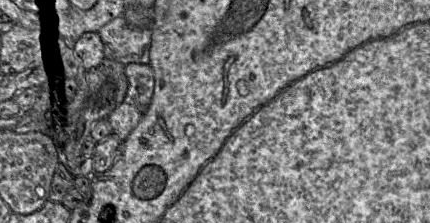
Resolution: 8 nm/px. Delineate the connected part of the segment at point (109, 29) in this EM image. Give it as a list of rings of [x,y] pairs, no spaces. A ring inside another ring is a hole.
[[[120,16],[104,25],[98,34],[104,46],[105,58],[124,65],[150,64],[151,28],[133,28]]]

